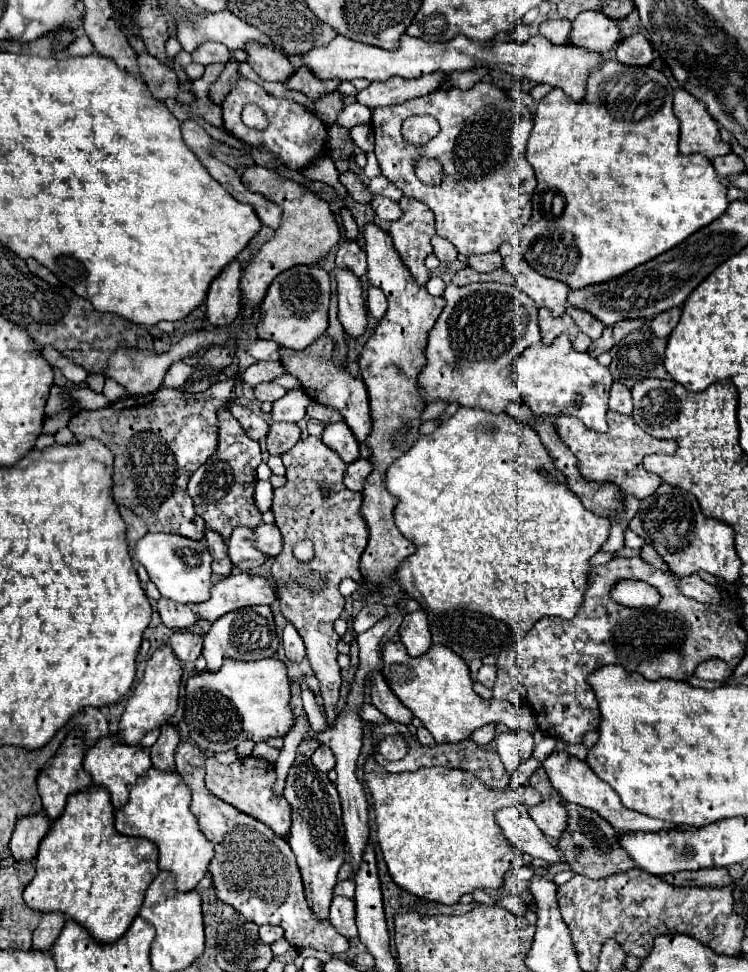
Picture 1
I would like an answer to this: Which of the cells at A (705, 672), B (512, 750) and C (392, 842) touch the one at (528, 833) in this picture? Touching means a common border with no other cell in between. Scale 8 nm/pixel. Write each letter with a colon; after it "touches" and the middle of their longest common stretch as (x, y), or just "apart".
A: apart
B: apart
C: touches (502, 829)

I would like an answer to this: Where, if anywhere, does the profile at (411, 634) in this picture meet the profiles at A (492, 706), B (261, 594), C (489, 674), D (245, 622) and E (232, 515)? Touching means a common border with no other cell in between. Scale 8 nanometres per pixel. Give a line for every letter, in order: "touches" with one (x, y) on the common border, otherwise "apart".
A: touches (411, 655)
B: apart
C: apart
D: apart
E: apart

